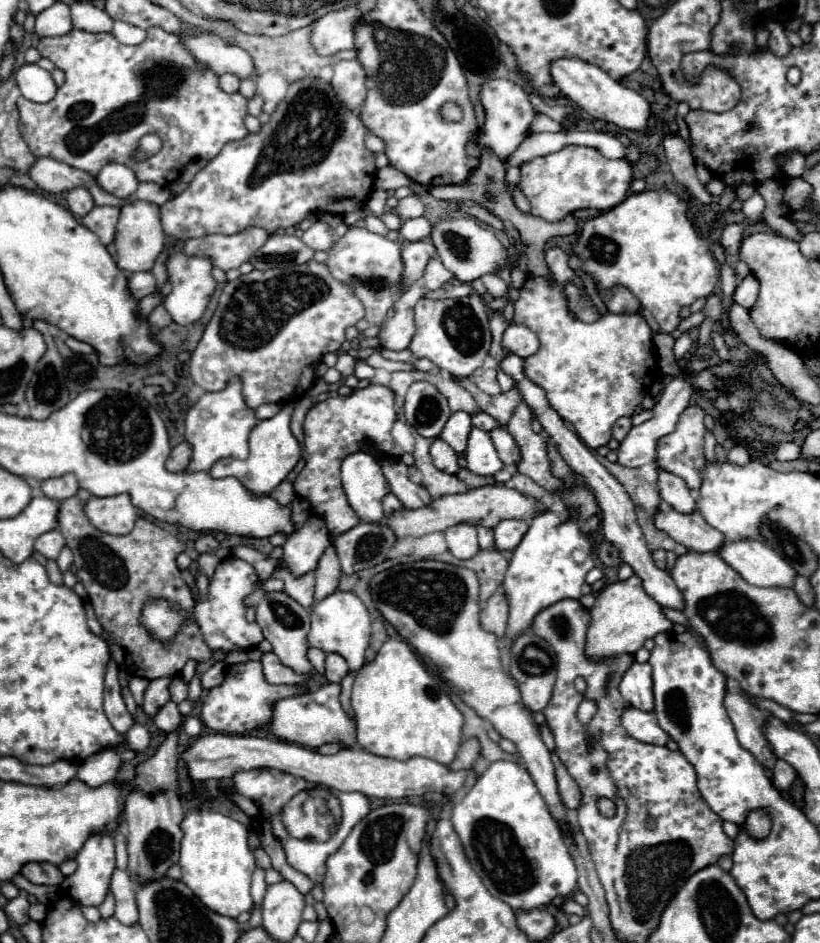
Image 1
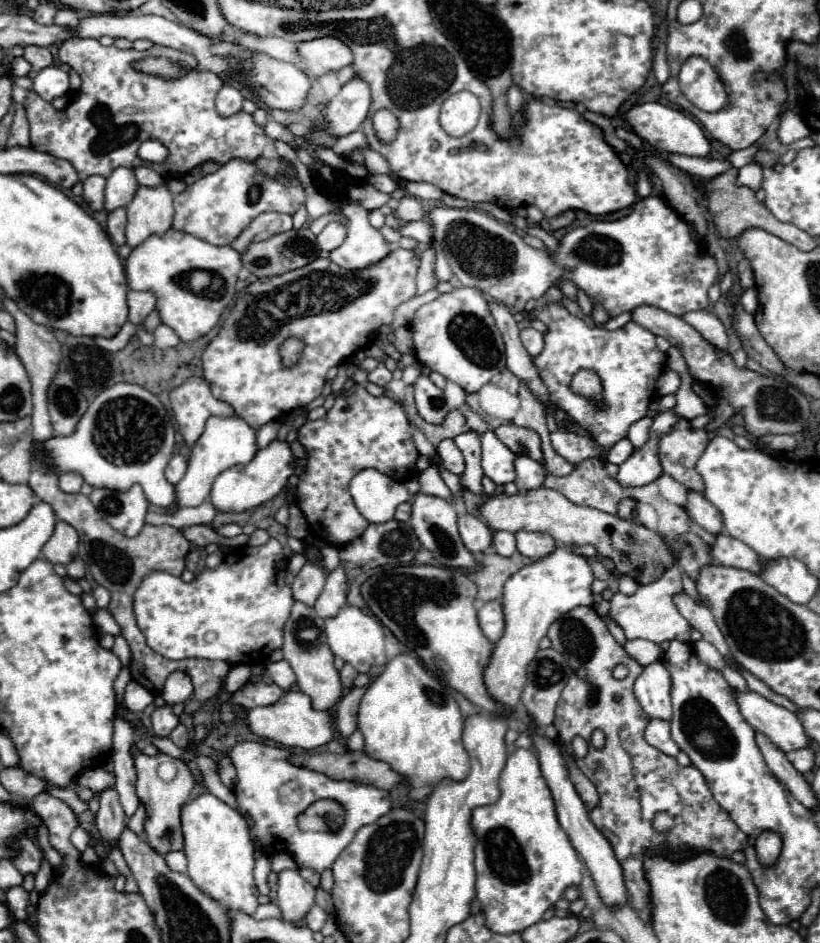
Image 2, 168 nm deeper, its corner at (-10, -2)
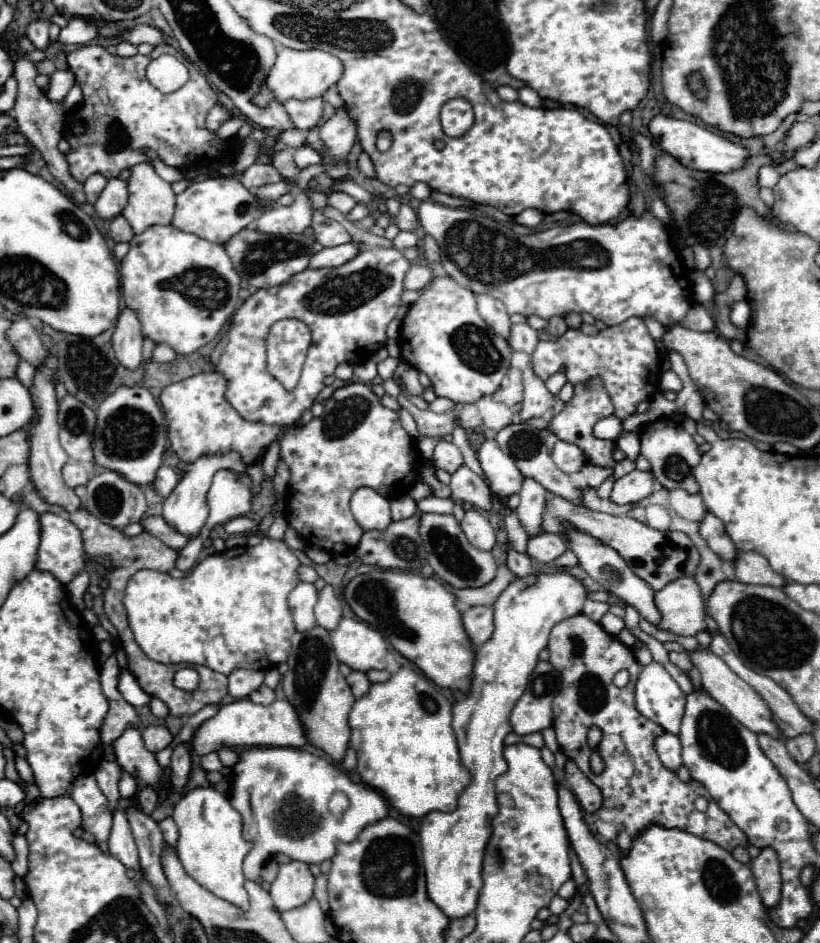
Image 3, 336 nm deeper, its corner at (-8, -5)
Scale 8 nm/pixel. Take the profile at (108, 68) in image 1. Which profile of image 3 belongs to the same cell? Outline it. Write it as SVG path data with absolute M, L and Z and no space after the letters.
M97 44L81 46L67 54L69 70L83 90L83 104L71 114L65 128L65 140L71 144L65 158L69 162L69 172L77 182L85 182L97 172L105 178L115 178L125 168L151 162L147 150L155 150L167 166L181 170L211 168L217 162L223 162L229 140L221 140L215 132L205 128L205 118L217 102L217 92L181 50L173 50L173 56L189 68L191 78L177 92L163 94L145 78L151 56L135 54L123 58L109 54Z

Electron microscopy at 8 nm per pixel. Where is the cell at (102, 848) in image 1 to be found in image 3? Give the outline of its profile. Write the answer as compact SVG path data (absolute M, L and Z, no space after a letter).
M103 760L99 764L99 768L95 770L95 778L97 778L97 784L101 788L101 792L105 794L105 798L109 800L109 808L111 812L117 810L117 804L121 800L121 794L119 794L119 788L117 788L117 782L119 782L119 764L117 762L107 762Z

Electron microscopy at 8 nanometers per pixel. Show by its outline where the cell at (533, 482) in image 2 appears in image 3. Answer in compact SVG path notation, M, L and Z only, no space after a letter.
M523 478L521 504L517 506L517 516L529 536L541 534L541 512L547 500L547 490L535 478Z

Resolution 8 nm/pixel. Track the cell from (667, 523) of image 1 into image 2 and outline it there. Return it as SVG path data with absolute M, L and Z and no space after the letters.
M725 533L717 535L717 541L711 547L711 555L713 555L713 561L719 565L747 569L751 573L761 573L765 565L765 561L749 545Z

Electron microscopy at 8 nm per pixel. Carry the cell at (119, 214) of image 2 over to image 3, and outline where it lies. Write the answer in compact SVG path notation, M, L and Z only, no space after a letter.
M115 216L113 222L111 222L111 228L109 228L109 236L115 240L115 242L129 242L133 238L133 230L131 226L125 222L123 216Z

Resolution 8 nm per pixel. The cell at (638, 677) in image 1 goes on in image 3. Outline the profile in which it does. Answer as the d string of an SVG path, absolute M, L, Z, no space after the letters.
M659 662L647 664L635 684L637 710L659 724L663 730L677 734L683 718L685 694Z

